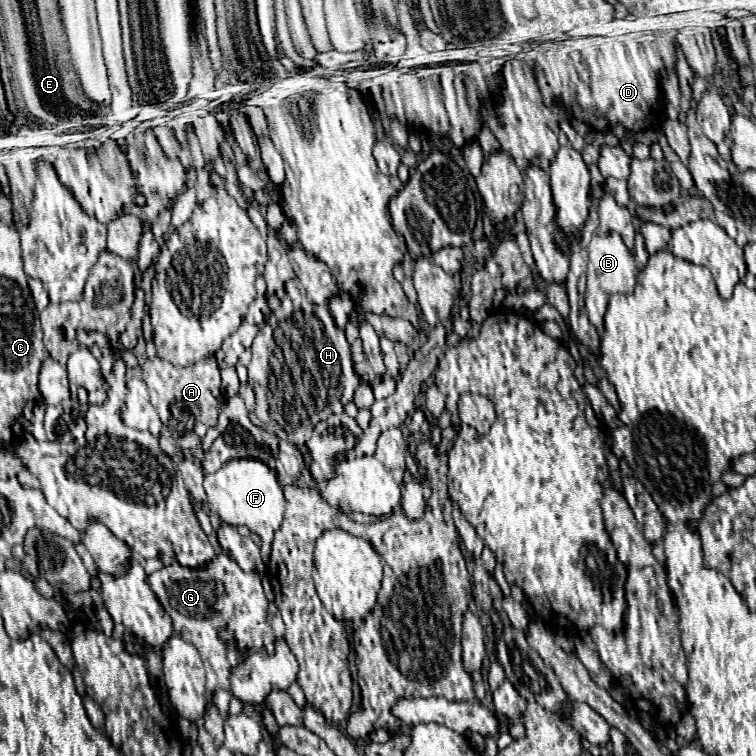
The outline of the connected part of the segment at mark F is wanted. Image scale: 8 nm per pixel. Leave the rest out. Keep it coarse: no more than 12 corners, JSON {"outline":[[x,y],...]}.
{"outline":[[254,458],[206,474],[208,506],[262,538],[270,558],[286,502],[276,470]]}

